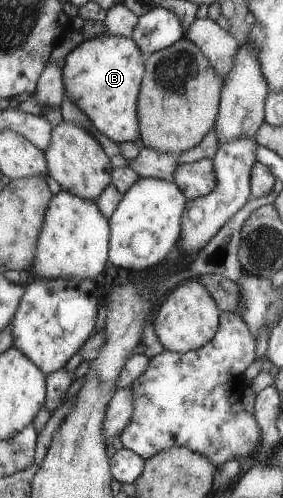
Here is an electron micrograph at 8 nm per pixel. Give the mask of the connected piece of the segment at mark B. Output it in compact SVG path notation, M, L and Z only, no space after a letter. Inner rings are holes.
M107 32L83 40L62 62L64 94L89 118L94 127L114 143L139 141L140 127L136 100L144 76L144 54L134 40Z

